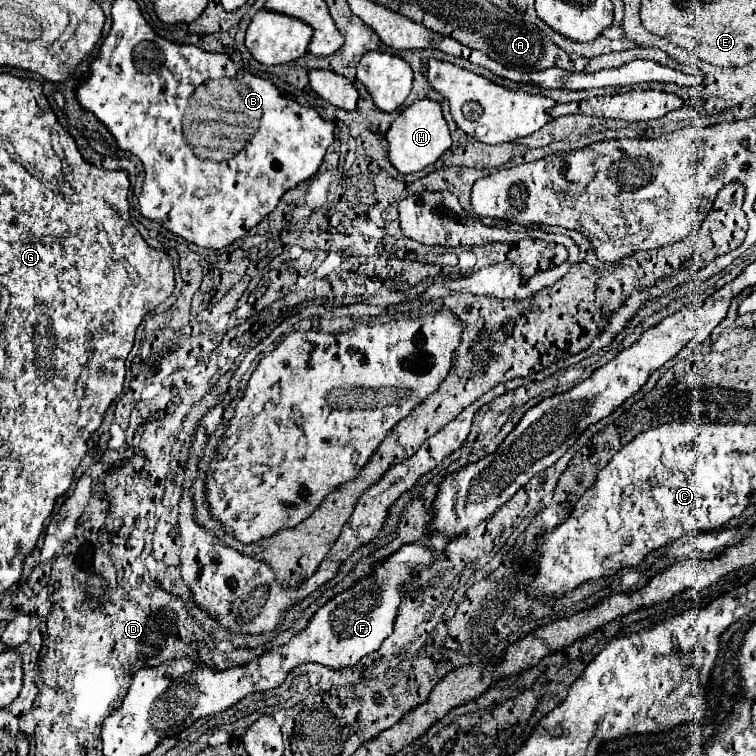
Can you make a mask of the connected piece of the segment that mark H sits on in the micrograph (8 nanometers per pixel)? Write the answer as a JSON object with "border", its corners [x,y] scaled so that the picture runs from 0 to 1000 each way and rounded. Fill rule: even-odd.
{"border":[[[573,131],[546,134],[517,163],[512,173],[512,187],[515,187],[515,213],[522,218],[528,229],[549,229],[565,218],[573,218],[597,194],[597,179],[586,157],[583,139]]]}

